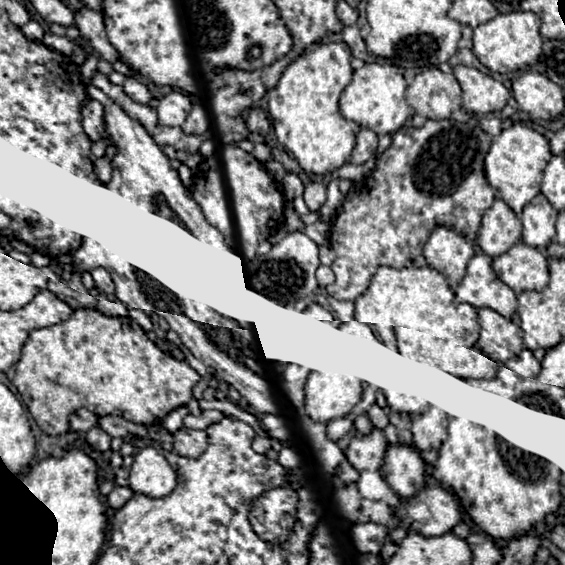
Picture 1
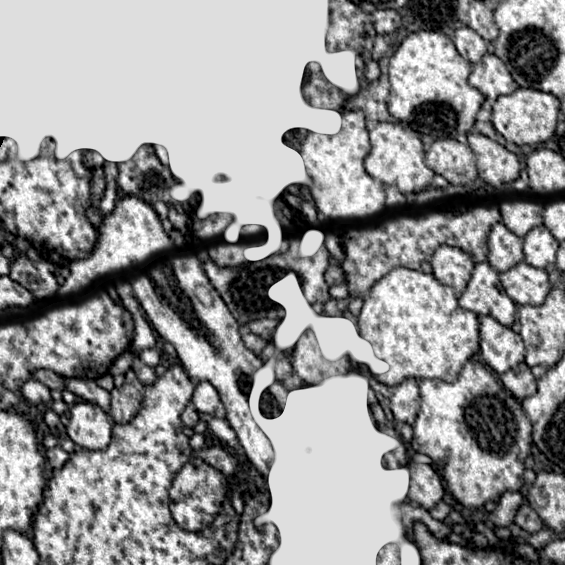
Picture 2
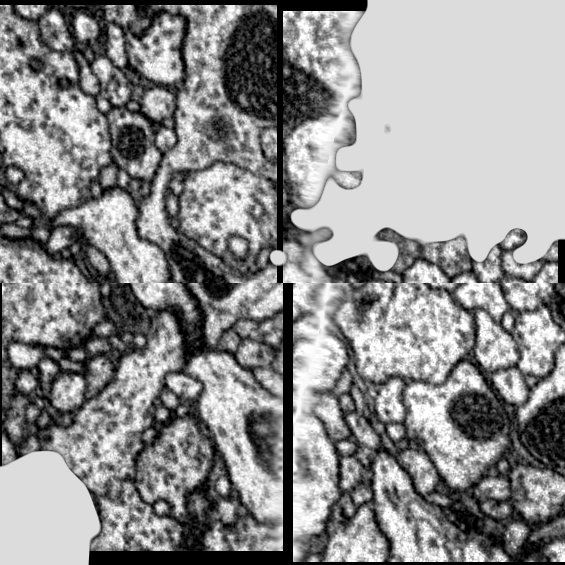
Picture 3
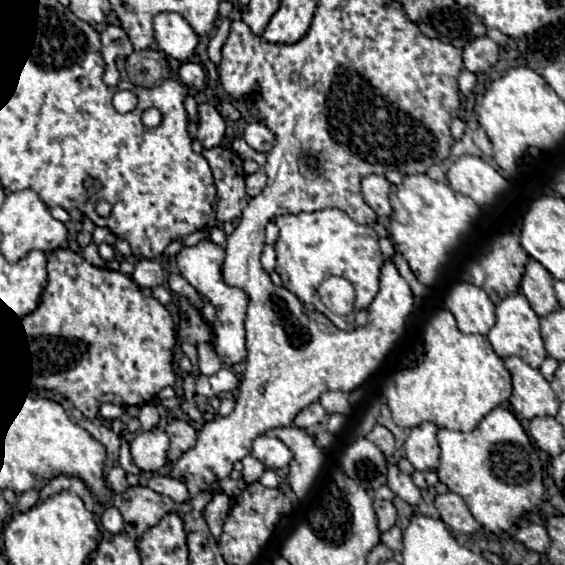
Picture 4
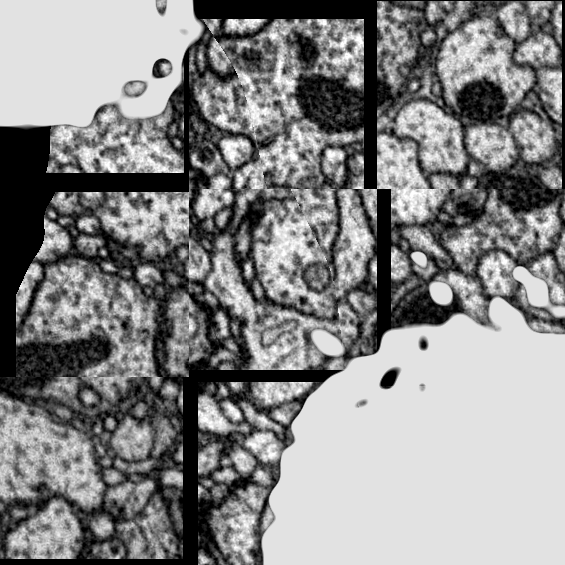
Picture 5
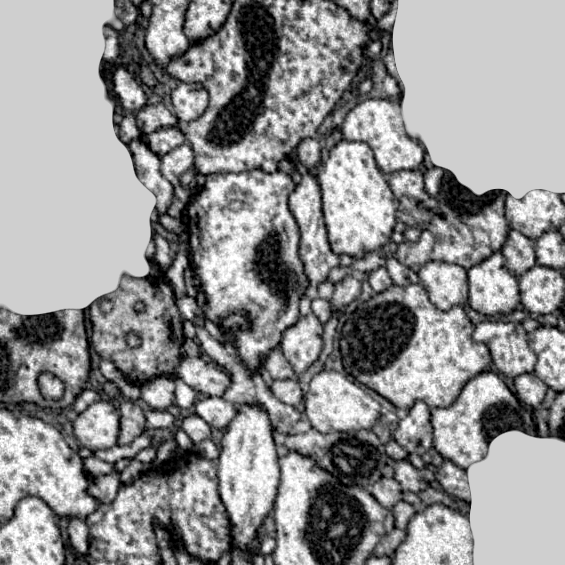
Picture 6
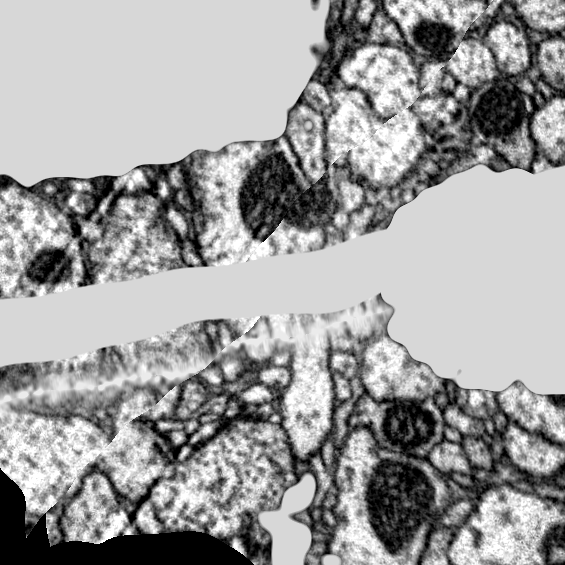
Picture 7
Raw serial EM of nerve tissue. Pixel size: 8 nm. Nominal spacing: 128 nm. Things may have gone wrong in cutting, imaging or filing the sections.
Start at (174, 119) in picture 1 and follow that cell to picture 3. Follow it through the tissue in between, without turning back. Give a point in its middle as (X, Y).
(159, 104)

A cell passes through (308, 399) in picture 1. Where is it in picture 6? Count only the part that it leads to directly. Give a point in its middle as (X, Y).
(334, 404)

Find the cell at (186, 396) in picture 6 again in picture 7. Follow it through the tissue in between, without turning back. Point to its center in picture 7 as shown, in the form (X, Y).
(232, 369)

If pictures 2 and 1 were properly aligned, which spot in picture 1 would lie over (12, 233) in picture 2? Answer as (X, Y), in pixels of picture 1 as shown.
(3, 236)

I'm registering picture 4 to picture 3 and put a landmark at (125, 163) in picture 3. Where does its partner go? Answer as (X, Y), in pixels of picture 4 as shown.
(217, 203)

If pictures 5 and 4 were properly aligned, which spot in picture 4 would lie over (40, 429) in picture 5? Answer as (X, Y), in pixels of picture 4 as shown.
(55, 430)

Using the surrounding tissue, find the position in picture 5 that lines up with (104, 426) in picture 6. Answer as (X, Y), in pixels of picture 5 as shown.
(138, 437)

